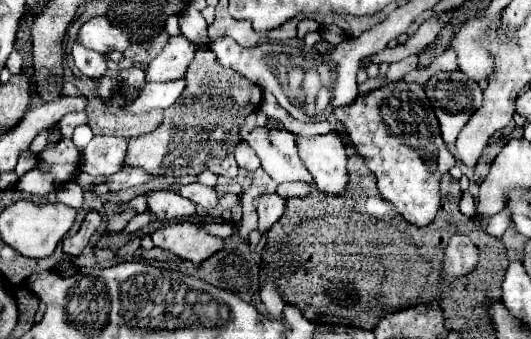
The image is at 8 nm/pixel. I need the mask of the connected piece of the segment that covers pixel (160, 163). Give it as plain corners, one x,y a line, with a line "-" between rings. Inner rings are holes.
222,68
210,86
202,84
202,80
190,80
188,76
184,96
184,102
174,102
164,110
164,120
156,130
128,140
126,166
140,166
150,174
162,176
200,174
210,170
218,176
236,178
238,164
232,150
238,144
238,130
244,118
260,106
260,86
234,72
230,78
230,74

